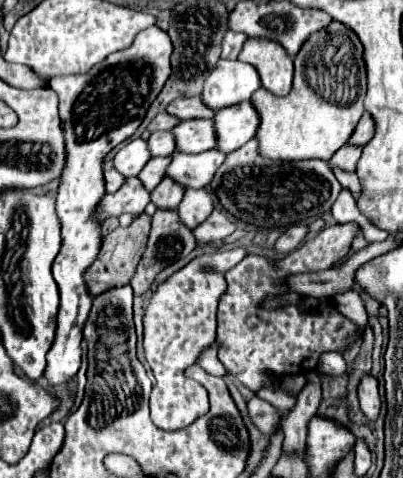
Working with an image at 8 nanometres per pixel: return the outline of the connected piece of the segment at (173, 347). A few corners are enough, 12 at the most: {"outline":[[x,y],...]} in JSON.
{"outline":[[244,249],[200,255],[144,315],[150,415],[182,429],[208,413],[184,377],[216,337],[224,271]]}

